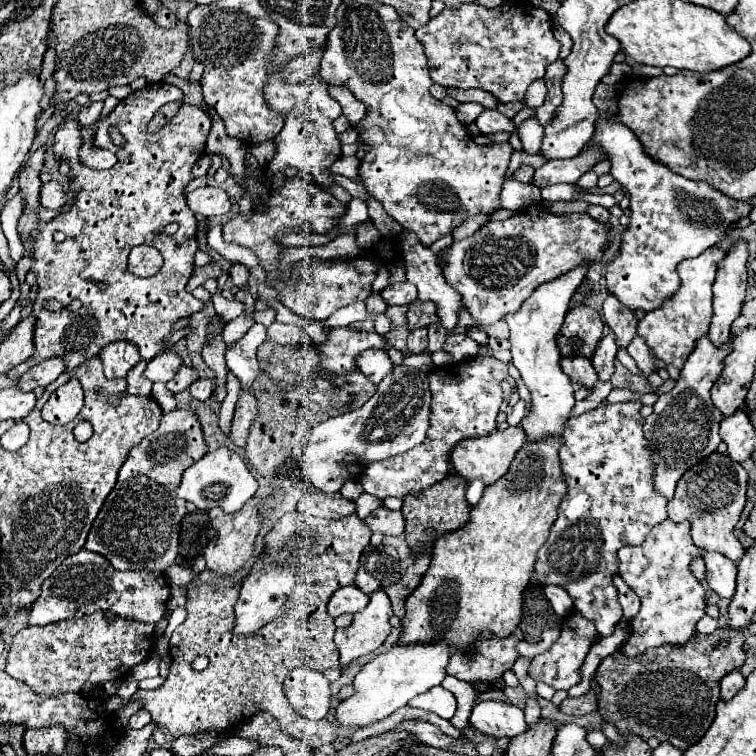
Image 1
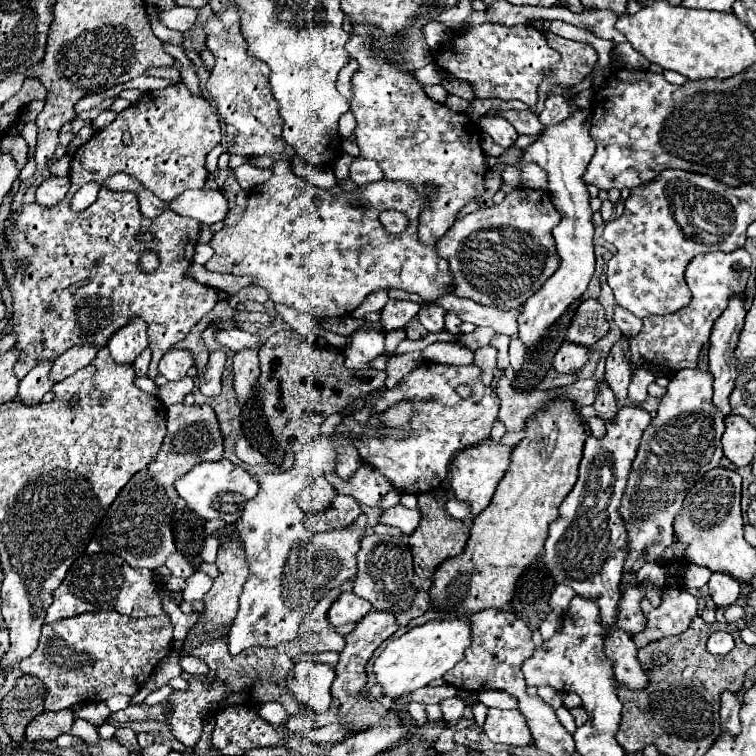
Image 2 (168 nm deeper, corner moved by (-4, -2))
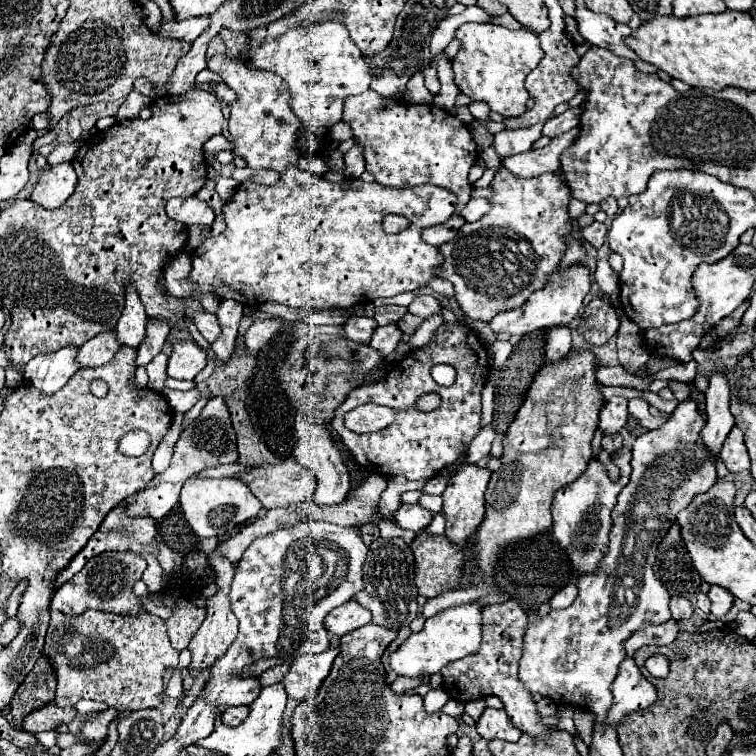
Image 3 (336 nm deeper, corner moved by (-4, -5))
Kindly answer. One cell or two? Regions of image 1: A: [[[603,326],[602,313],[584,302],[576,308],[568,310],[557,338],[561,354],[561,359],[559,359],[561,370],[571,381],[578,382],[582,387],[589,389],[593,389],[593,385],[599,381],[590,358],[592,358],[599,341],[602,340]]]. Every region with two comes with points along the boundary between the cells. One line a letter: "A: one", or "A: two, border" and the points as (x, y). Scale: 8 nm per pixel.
A: two, border (561, 357), (583, 355), (589, 358)

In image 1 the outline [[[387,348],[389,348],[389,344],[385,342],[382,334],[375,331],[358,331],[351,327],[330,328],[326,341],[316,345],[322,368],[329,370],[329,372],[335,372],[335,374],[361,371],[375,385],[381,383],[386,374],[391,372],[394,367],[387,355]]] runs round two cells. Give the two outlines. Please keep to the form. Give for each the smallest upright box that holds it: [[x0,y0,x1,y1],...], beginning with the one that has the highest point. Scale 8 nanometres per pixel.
[[316,327,389,374],[355,348,394,385]]

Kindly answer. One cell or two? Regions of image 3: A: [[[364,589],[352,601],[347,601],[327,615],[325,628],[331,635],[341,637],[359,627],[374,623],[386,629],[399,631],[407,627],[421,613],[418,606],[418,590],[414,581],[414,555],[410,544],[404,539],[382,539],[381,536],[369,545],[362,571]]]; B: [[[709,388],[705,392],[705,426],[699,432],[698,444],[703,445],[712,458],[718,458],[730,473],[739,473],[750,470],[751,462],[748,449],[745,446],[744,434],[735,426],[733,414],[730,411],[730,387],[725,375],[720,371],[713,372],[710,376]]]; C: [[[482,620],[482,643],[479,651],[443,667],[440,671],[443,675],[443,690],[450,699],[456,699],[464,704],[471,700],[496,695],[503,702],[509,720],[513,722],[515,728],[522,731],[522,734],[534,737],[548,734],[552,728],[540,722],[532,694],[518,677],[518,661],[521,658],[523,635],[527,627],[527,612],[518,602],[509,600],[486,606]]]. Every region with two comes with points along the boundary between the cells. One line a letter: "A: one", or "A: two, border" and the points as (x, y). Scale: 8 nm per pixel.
A: two, border (354, 600), (370, 613), (372, 621)
B: two, border (734, 425), (726, 435), (718, 457)
C: one

